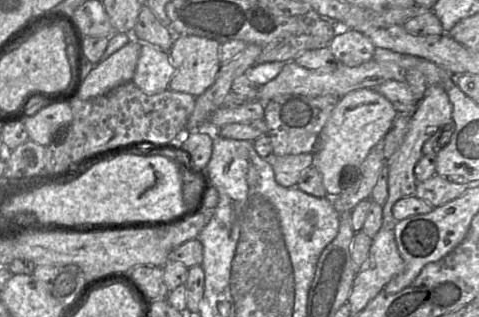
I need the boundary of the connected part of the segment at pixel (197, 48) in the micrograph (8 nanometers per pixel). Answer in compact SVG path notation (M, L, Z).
M175 35L169 55L174 66L174 74L169 89L188 93L194 97L202 95L215 81L221 66L220 43L213 39L196 35Z

